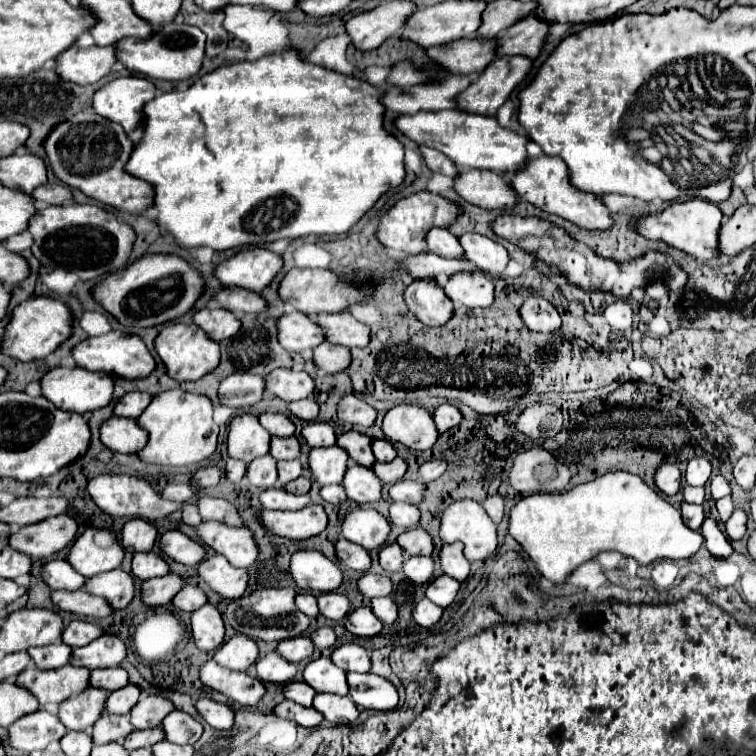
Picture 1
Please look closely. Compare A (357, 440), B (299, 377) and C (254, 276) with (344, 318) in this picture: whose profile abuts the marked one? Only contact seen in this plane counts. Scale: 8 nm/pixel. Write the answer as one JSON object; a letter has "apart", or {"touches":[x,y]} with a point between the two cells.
{"A":"apart","B":"apart","C":"apart"}

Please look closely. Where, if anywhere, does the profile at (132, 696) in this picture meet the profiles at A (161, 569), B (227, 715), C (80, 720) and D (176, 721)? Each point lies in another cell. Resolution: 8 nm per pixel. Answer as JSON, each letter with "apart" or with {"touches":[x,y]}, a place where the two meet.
{"A":"apart","B":"apart","C":{"touches":[104,703]},"D":"apart"}

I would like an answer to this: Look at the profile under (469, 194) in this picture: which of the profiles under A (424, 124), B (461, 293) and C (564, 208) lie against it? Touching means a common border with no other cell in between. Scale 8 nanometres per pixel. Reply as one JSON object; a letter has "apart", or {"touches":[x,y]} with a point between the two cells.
{"A":{"touches":[483,169]},"B":"apart","C":{"touches":[511,187]}}

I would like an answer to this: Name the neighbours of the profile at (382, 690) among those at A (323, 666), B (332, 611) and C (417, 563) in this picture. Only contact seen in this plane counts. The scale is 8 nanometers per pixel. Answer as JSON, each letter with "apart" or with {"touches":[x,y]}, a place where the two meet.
{"A":{"touches":[347,683]},"B":"apart","C":"apart"}

